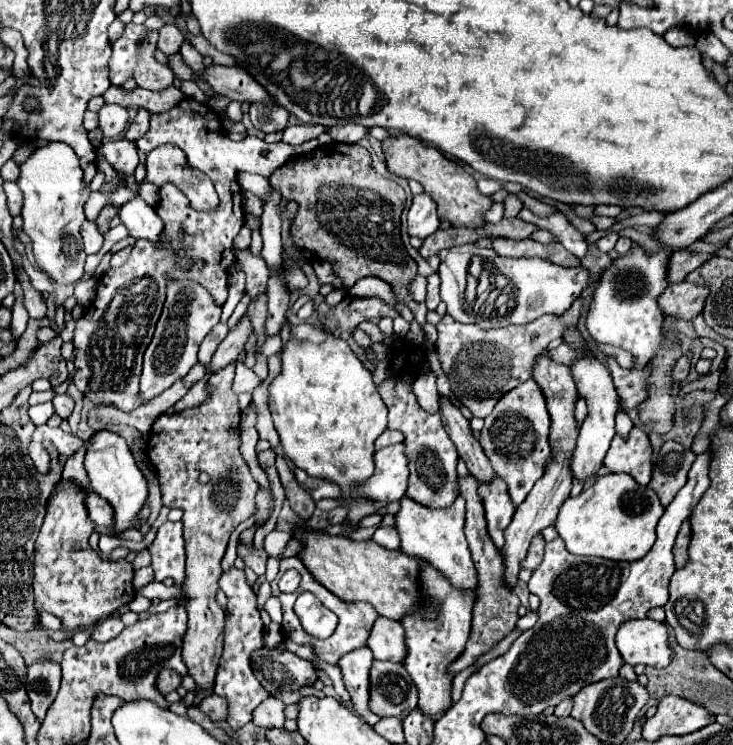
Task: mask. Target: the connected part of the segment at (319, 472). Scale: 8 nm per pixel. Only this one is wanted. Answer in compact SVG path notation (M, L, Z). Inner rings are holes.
M311 323L293 325L289 341L283 345L281 353L281 373L269 385L269 411L275 429L281 437L281 447L285 455L311 477L323 477L335 481L343 487L343 499L347 499L349 515L347 521L359 523L365 515L375 513L369 499L363 499L351 491L353 485L365 481L373 473L373 443L387 427L387 407L377 393L371 373L351 351L347 341L327 333L327 329Z

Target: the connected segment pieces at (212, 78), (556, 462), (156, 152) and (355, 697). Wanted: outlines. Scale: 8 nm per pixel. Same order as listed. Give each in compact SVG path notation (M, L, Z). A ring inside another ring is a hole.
M209 65L203 71L203 79L221 95L241 101L241 103L261 103L271 105L271 97L267 97L267 91L243 69L239 67L221 67L221 65Z
M543 351L537 361L533 363L533 379L541 387L545 399L547 399L547 409L551 415L551 433L549 433L549 443L551 443L551 461L545 467L543 477L535 483L531 493L525 497L525 501L517 507L509 527L505 529L505 545L499 549L503 565L505 565L505 583L509 589L517 585L519 571L521 571L521 561L527 555L527 549L533 541L535 535L539 535L545 527L555 523L557 511L563 505L563 501L571 493L571 483L573 483L573 473L571 473L571 461L575 453L575 441L579 437L579 423L575 419L575 405L579 401L579 391L577 385L571 377L569 365L555 363L549 357L549 351Z
M159 145L145 157L147 181L163 185L167 181L175 183L191 201L197 211L215 211L219 207L219 197L215 193L213 181L187 165L185 153L175 145Z
M359 647L353 649L349 653L345 653L339 659L339 669L343 675L343 683L351 695L351 701L355 705L357 715L361 715L369 725L375 725L379 721L379 717L375 717L369 709L367 709L367 677L369 677L369 669L373 663L373 653L369 647Z

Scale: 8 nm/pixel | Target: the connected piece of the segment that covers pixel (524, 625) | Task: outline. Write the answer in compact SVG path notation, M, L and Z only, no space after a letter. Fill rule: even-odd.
M527 611L523 617L519 617L519 619L517 619L515 629L519 629L519 631L531 629L531 627L535 625L535 621L537 621L537 611Z

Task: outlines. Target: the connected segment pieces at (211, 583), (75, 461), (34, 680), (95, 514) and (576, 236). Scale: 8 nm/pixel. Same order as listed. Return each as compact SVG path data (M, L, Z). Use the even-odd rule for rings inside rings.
M229 363L229 365L225 365L223 369L213 371L213 373L209 375L209 381L207 381L207 389L205 389L205 391L207 391L207 397L205 397L205 401L203 401L201 405L191 407L191 409L185 409L185 411L181 411L181 413L171 413L171 415L163 413L163 415L155 421L155 425L151 427L151 435L149 435L149 441L147 441L147 457L149 457L151 465L153 465L155 471L157 471L157 481L159 481L159 485L161 485L161 493L163 493L163 505L167 505L167 507L181 507L181 509L185 511L185 513L183 513L183 519L181 519L183 525L185 525L185 549L187 549L187 579L185 579L183 591L185 591L187 597L189 597L189 605L185 607L187 613L189 613L189 627L187 627L187 633L185 633L185 639L183 639L183 663L187 665L189 675L195 679L197 691L213 689L215 673L217 673L219 659L221 659L221 649L223 649L223 621L225 621L225 613L223 613L221 605L215 601L215 593L217 593L217 589L219 589L217 579L219 579L219 575L221 575L221 559L223 559L223 553L225 553L225 549L227 549L227 541L229 541L229 535L233 533L233 529L235 529L239 523L243 523L245 519L249 519L249 517L253 515L253 511L255 511L255 495L257 495L257 491L259 491L259 483L253 479L251 469L249 469L247 461L245 461L243 455L241 455L241 427L239 427L239 425L241 425L241 409L239 409L237 393L233 393L233 389L231 389L233 377L235 377L235 363ZM201 473L207 473L207 475L211 477L211 481L209 481L209 483L201 483L201 481L199 481L199 475L201 475Z
M87 443L73 457L67 459L67 463L63 467L63 479L75 479L77 485L81 485L83 489L89 489L87 473L83 469L83 453L85 453L85 447L87 447Z
M53 661L33 663L27 667L27 693L31 699L31 709L41 723L49 705L53 703L61 683L61 667Z
M89 493L89 497L85 499L85 505L87 505L87 511L89 511L89 517L95 525L99 527L105 527L107 531L113 527L113 509L111 509L111 503L109 501L103 501L99 495L95 493Z
M523 207L519 211L519 217L527 223L535 223L539 225L539 229L547 229L555 235L557 243L561 243L567 251L571 251L575 257L583 259L587 255L587 237L583 233L579 233L567 219L565 215L557 213L557 215L551 215L551 217L537 217L533 215L527 207Z

